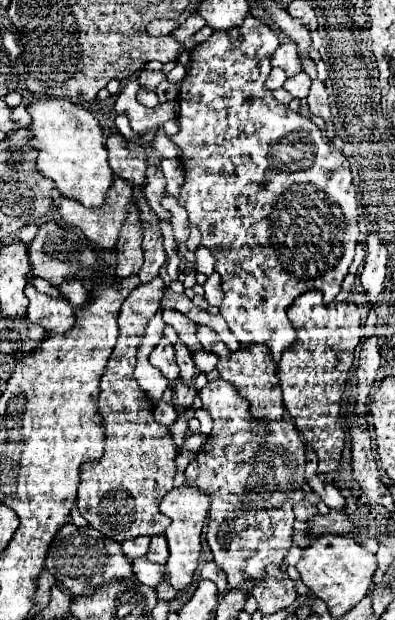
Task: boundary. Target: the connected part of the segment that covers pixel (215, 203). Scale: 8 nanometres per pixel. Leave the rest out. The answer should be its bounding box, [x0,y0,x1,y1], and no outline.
[172,16,366,362]

